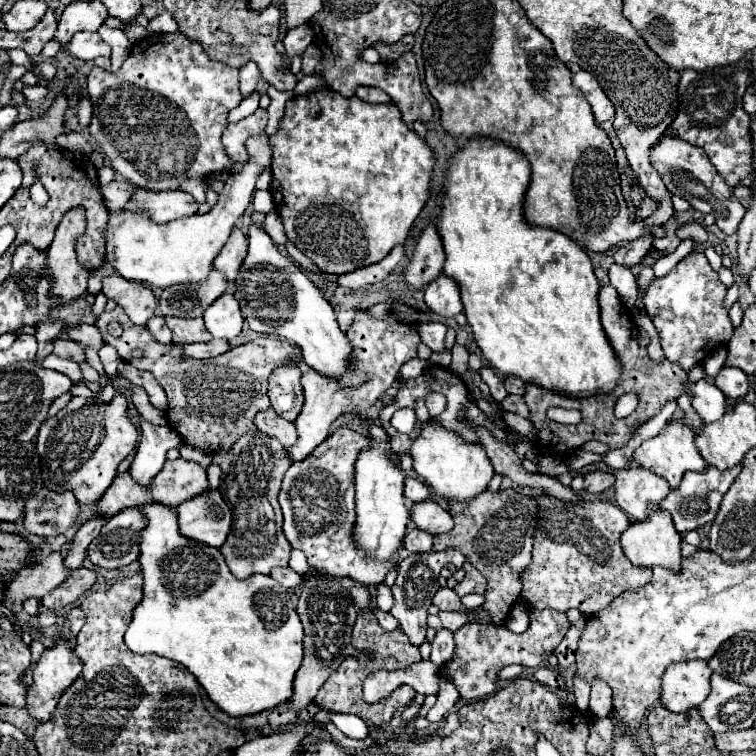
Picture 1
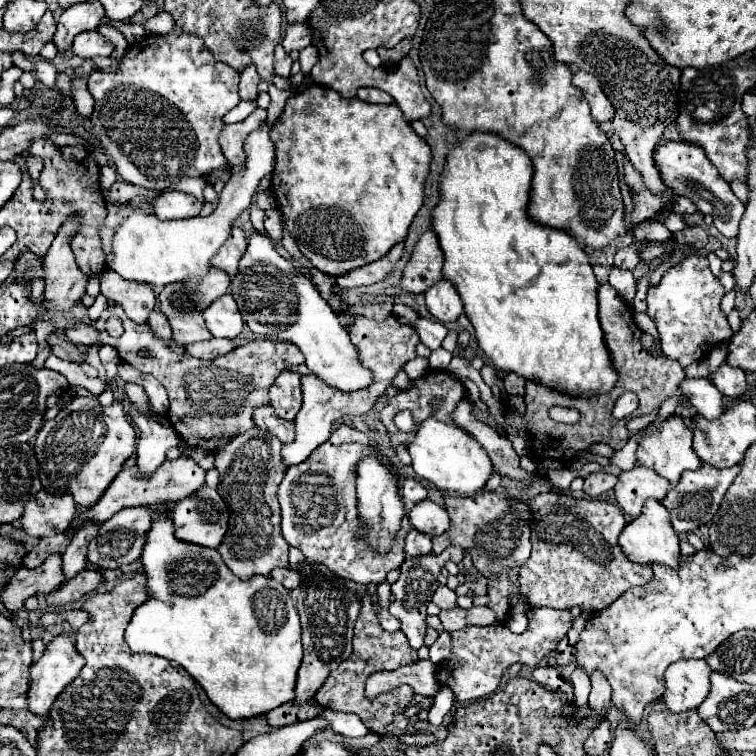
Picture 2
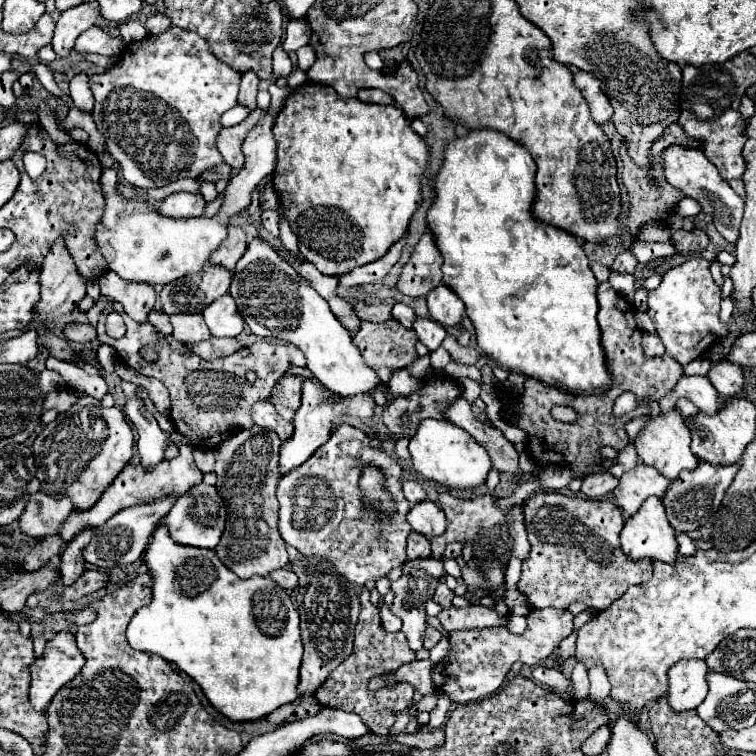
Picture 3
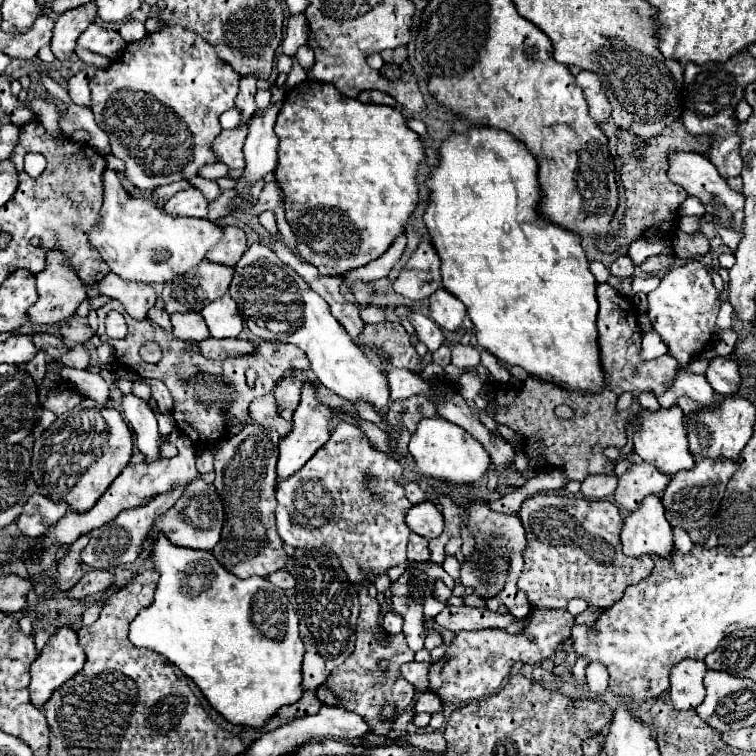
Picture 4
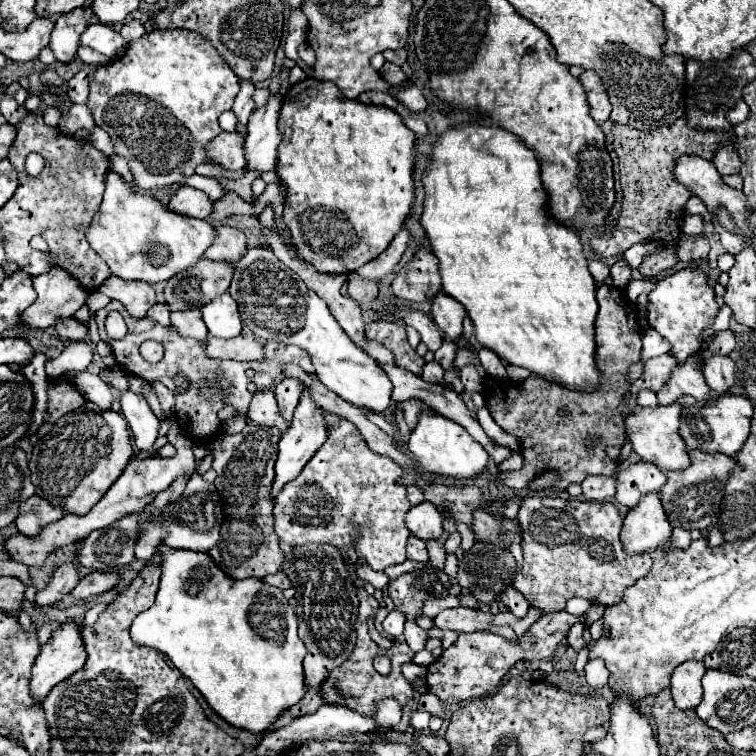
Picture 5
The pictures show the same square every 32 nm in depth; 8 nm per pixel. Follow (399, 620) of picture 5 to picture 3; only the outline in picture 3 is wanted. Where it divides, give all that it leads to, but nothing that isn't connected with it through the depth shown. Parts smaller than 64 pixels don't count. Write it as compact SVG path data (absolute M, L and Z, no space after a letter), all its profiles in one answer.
M382 610L380 618L382 618L382 628L388 630L388 632L398 632L400 626L402 626L402 622L392 612L388 612L388 610Z

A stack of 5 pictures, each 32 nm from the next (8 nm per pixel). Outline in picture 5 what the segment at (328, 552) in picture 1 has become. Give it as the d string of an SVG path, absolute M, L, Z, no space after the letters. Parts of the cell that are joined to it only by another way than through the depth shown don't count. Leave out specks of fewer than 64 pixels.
M340 420L300 476L296 476L292 484L286 484L280 496L276 496L274 526L278 538L290 546L308 542L332 544L340 548L347 567L355 566L347 561L350 552L354 552L359 562L382 572L406 560L410 530L404 524L404 516L410 506L400 464L368 450L356 426Z

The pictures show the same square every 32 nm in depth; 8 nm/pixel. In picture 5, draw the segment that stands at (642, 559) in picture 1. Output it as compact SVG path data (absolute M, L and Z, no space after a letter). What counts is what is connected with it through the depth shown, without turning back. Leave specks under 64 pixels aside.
M646 494L636 508L632 508L620 532L624 552L644 554L650 550L668 548L672 526L664 514L658 494Z

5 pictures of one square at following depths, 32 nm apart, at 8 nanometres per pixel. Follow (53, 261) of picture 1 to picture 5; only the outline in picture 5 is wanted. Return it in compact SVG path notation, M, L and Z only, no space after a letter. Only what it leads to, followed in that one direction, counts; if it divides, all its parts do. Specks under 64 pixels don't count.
M52 264L46 274L34 278L34 288L38 298L20 318L38 328L48 328L54 326L58 318L74 316L88 298L84 288L80 288L80 282L72 280L72 276L62 268L56 268L56 264Z

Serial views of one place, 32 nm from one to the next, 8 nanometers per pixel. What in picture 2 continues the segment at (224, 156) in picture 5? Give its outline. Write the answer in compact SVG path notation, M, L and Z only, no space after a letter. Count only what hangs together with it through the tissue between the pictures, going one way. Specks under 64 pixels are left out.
M256 108L246 120L236 122L236 124L228 124L222 130L220 146L222 146L222 152L232 166L242 166L244 164L244 160L246 160L244 140L250 132L254 132L256 128L262 128L264 124L266 124L266 110Z

